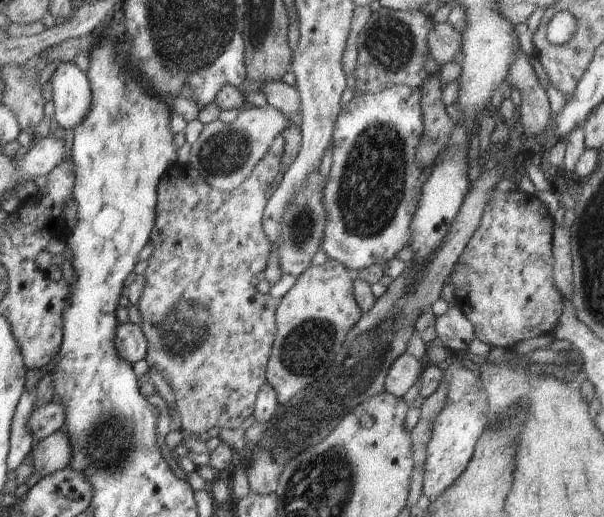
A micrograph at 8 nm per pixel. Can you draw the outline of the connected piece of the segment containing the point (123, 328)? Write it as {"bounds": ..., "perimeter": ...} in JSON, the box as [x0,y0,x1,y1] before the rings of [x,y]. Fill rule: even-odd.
{"bounds":[114,322,148,365],"perimeter":[[[130,322],[119,323],[114,347],[116,347],[120,359],[128,361],[130,365],[144,359],[148,353],[148,341],[146,341],[141,327]]]}

